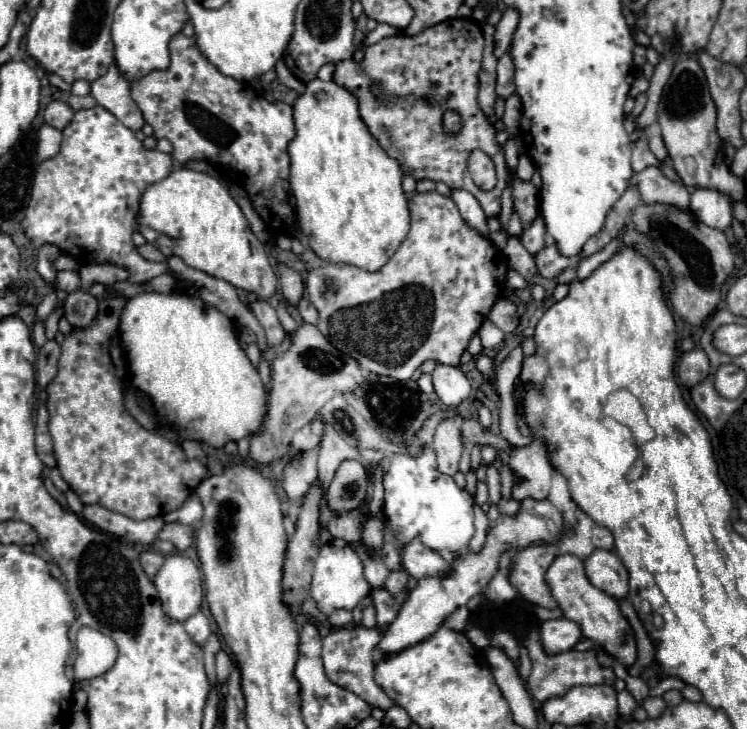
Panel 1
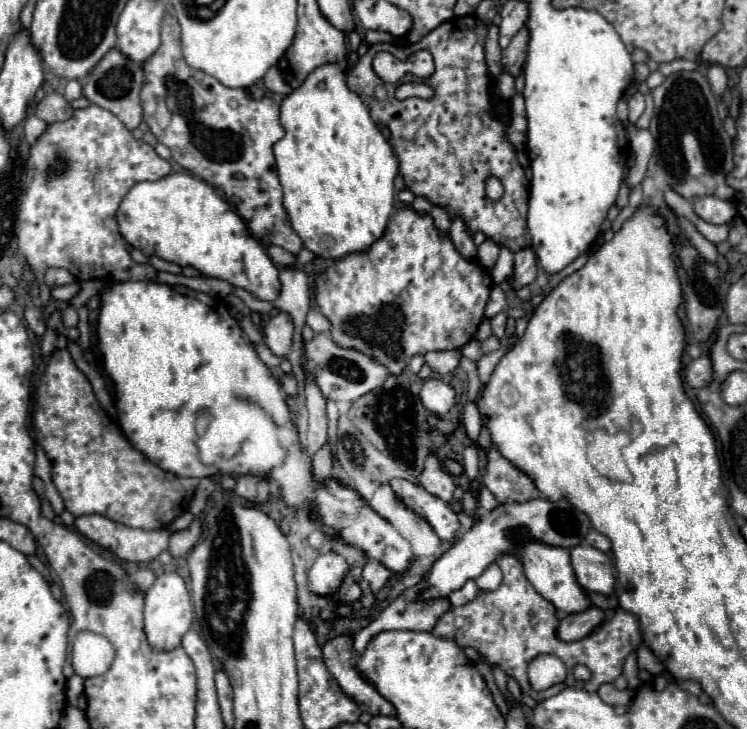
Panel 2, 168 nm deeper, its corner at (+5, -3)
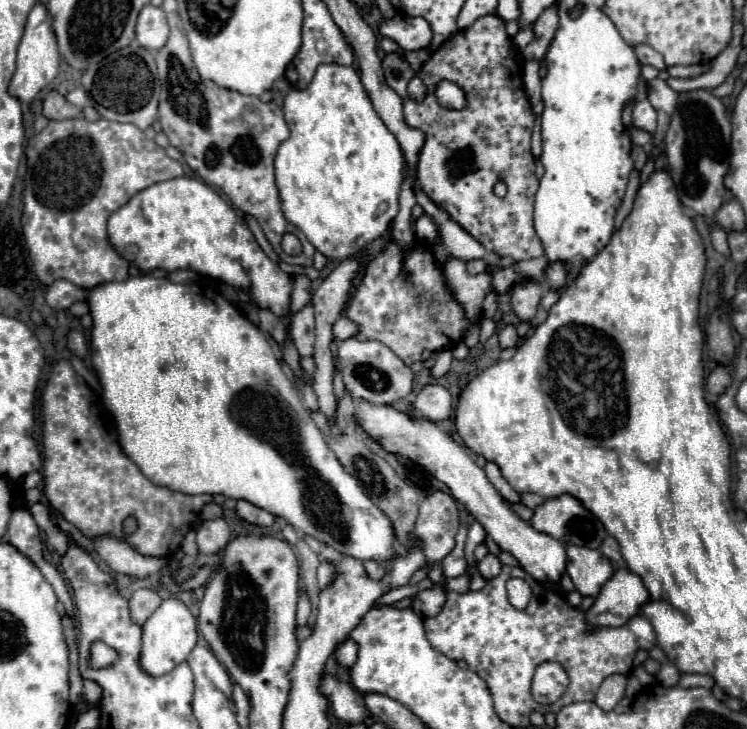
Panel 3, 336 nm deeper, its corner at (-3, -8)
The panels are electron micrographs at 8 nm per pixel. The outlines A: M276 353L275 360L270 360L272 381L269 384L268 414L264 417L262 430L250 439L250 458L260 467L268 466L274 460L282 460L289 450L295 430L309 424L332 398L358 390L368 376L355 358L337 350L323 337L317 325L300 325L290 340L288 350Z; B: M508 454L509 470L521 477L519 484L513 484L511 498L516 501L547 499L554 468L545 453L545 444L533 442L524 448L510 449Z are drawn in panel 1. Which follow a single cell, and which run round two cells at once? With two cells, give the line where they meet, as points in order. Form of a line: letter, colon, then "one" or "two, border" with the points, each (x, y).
A: one
B: one

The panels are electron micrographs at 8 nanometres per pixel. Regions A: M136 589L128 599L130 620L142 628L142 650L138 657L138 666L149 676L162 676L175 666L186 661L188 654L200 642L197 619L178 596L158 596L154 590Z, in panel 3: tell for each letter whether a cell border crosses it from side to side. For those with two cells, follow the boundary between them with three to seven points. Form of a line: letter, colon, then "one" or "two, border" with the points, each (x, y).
A: two, border (164, 597), (159, 606), (140, 626)

